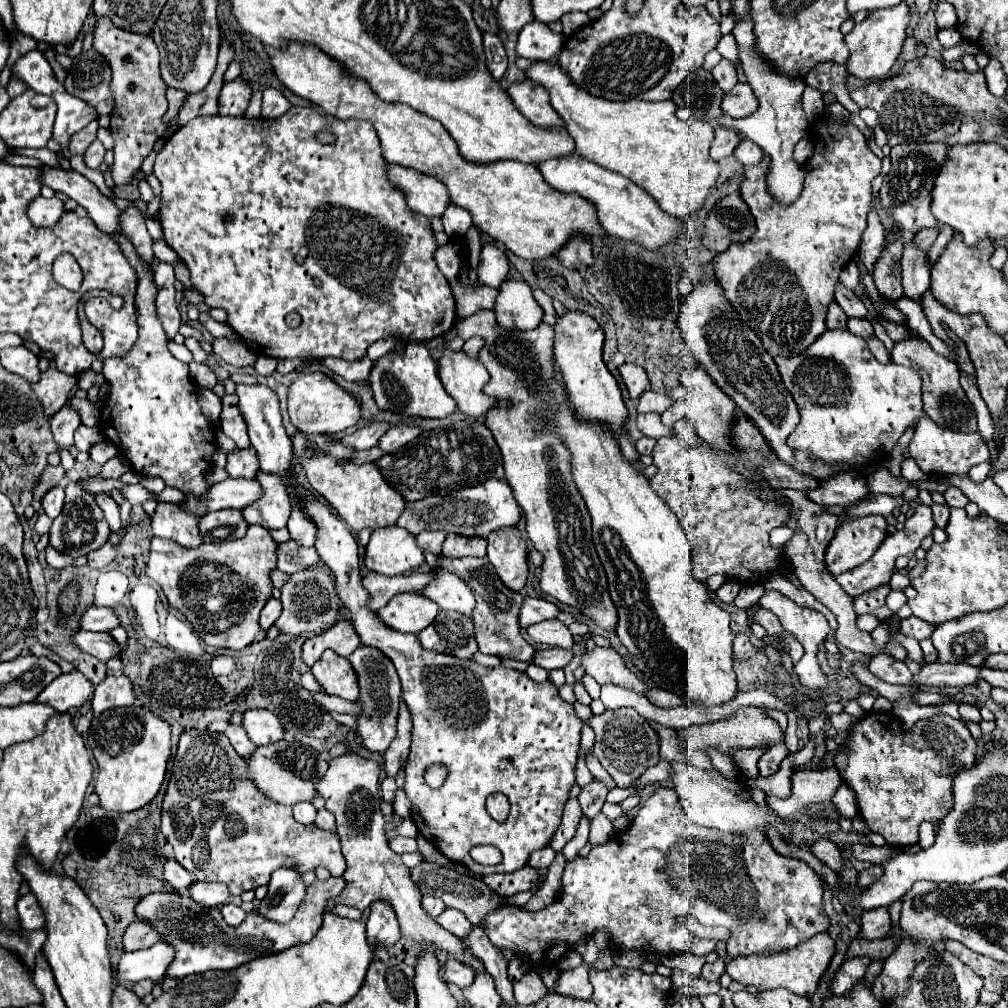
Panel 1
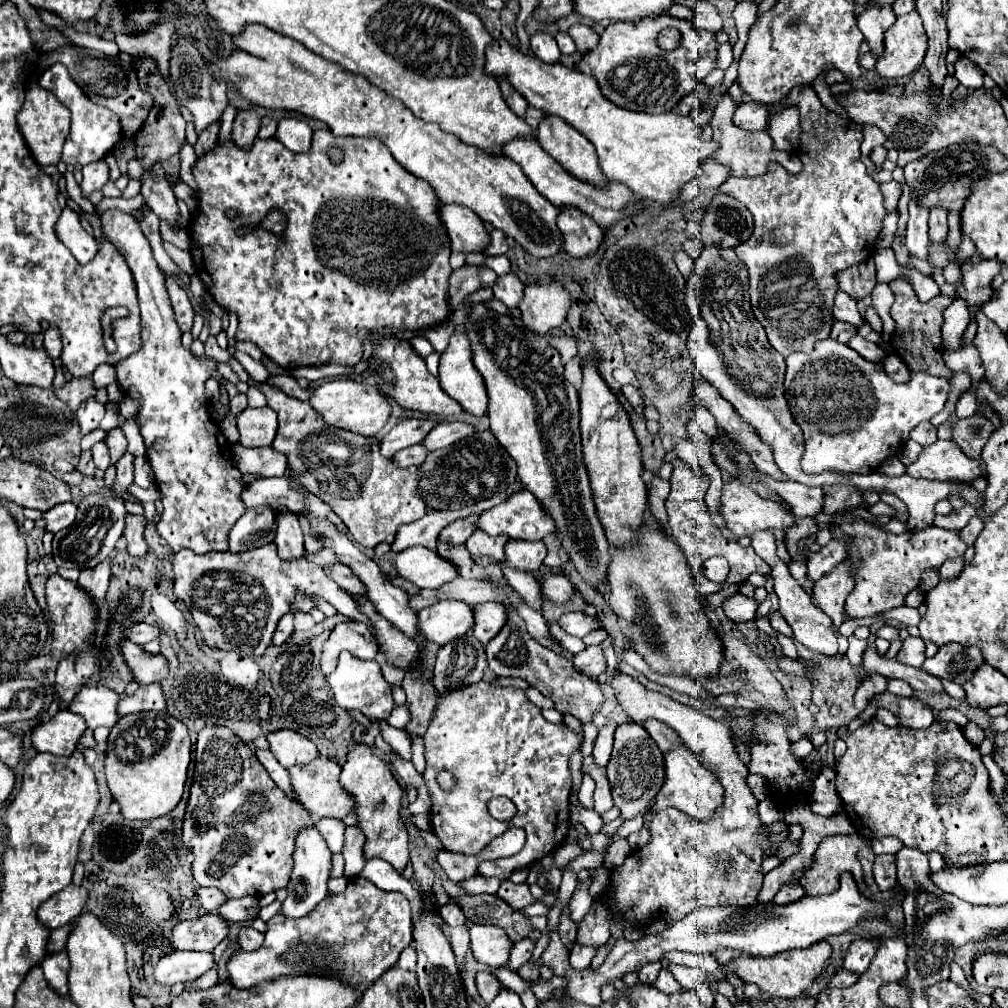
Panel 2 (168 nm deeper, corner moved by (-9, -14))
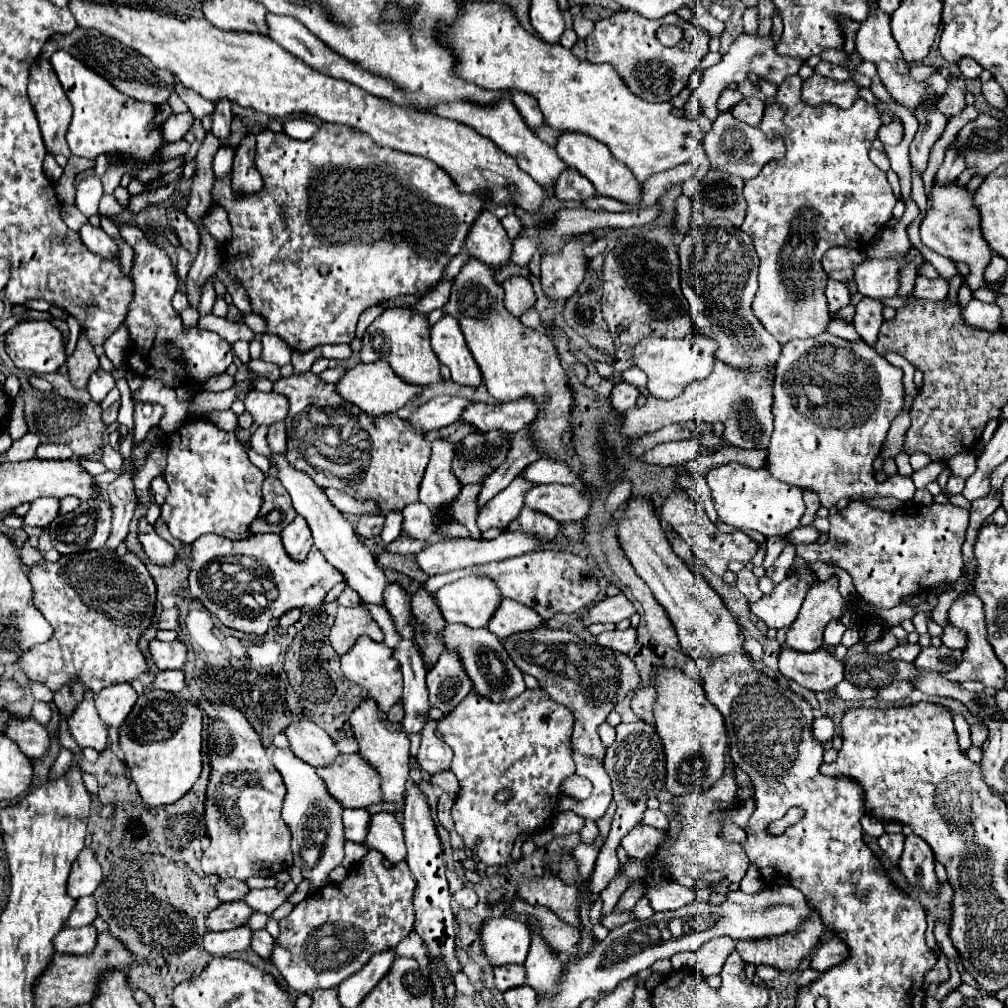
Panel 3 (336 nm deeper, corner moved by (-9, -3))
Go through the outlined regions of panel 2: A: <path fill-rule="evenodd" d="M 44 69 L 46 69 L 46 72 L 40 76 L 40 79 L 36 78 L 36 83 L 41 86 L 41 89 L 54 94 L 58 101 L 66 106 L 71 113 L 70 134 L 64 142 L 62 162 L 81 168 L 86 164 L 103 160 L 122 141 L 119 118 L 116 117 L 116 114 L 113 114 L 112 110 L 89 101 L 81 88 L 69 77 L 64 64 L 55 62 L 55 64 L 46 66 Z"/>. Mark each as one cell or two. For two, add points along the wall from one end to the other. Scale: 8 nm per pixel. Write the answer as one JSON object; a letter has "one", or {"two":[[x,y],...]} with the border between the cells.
{"A":"one"}

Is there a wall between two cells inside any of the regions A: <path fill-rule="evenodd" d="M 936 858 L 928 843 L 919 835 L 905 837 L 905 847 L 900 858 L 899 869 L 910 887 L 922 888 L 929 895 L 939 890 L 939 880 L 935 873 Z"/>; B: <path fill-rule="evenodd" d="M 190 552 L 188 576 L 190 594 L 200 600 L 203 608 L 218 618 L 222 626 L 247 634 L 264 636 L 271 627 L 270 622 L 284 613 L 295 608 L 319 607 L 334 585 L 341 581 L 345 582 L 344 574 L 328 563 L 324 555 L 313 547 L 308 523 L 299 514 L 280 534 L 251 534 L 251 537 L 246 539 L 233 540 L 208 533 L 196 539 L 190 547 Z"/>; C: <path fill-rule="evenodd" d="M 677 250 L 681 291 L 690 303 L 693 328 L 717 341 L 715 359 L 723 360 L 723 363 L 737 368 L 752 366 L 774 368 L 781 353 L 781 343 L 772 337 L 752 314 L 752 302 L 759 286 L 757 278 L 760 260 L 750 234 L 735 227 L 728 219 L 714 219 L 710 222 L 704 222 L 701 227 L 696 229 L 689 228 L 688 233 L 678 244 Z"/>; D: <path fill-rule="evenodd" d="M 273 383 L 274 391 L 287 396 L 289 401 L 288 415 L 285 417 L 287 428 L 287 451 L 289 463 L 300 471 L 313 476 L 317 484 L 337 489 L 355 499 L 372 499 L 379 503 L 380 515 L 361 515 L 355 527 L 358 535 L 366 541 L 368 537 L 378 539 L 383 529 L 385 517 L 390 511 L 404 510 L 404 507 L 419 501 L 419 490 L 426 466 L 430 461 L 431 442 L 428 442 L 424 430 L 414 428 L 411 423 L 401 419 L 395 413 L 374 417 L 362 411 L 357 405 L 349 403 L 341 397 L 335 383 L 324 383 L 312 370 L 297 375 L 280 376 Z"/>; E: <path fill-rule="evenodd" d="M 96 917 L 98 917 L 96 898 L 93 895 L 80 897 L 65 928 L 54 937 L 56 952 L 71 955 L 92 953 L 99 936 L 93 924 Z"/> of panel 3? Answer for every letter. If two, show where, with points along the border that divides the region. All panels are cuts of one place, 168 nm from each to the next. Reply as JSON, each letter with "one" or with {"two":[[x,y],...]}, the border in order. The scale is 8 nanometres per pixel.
{"A":"one","B":{"two":[[279,534],[283,548],[296,561],[304,560],[312,545]]},"C":"one","D":"one","E":{"two":[[92,924],[88,923],[77,927],[67,926],[65,928]]}}

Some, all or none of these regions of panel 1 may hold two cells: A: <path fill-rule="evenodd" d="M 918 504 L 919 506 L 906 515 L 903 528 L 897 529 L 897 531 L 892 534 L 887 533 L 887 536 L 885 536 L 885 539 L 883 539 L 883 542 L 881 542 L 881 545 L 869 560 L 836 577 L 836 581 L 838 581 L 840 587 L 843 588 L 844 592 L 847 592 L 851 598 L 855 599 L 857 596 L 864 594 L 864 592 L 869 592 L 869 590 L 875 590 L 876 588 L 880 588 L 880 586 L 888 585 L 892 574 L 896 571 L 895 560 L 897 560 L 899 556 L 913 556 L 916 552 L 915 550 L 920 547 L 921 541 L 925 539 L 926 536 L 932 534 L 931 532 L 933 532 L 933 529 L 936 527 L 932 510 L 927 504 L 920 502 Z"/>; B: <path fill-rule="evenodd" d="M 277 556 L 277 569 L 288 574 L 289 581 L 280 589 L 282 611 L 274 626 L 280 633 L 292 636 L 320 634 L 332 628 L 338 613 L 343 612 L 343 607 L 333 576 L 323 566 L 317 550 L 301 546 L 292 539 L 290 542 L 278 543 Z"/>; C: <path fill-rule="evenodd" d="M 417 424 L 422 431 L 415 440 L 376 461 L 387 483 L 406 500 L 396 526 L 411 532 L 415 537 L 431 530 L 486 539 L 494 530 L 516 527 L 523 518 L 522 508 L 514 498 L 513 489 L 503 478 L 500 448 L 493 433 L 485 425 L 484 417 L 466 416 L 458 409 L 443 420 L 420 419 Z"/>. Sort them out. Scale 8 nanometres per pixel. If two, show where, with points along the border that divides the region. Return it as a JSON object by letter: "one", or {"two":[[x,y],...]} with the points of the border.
{"A":"one","B":{"two":[[321,564],[295,571],[289,575]]},"C":{"two":[[502,478],[491,477],[468,487],[406,502]]}}

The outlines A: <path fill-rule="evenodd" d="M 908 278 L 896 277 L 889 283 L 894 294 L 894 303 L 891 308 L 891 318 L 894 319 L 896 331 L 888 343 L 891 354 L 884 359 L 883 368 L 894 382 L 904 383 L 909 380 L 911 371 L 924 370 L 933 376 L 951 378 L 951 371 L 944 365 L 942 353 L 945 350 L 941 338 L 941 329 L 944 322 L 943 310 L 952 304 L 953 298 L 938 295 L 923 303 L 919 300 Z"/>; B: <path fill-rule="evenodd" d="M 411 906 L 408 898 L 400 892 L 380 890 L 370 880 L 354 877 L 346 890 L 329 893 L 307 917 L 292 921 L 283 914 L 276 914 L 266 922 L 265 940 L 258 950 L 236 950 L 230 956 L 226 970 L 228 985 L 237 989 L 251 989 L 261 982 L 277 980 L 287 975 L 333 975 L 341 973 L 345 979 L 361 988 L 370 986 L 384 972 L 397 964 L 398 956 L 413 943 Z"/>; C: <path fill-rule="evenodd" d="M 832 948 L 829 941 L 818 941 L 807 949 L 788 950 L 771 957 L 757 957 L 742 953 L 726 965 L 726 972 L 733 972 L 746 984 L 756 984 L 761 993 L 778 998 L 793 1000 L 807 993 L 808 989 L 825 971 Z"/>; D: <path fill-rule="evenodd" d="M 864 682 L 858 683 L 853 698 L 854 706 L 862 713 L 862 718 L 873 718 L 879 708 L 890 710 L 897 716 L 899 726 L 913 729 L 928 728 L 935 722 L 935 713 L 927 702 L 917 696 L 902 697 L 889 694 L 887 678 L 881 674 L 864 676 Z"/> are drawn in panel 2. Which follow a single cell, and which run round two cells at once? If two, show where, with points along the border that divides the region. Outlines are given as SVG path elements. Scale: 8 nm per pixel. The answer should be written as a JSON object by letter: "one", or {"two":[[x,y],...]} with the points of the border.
{"A":{"two":[[892,352],[901,357],[910,371]]},"B":"one","C":"one","D":{"two":[[886,691],[875,695],[866,704],[863,712]]}}

